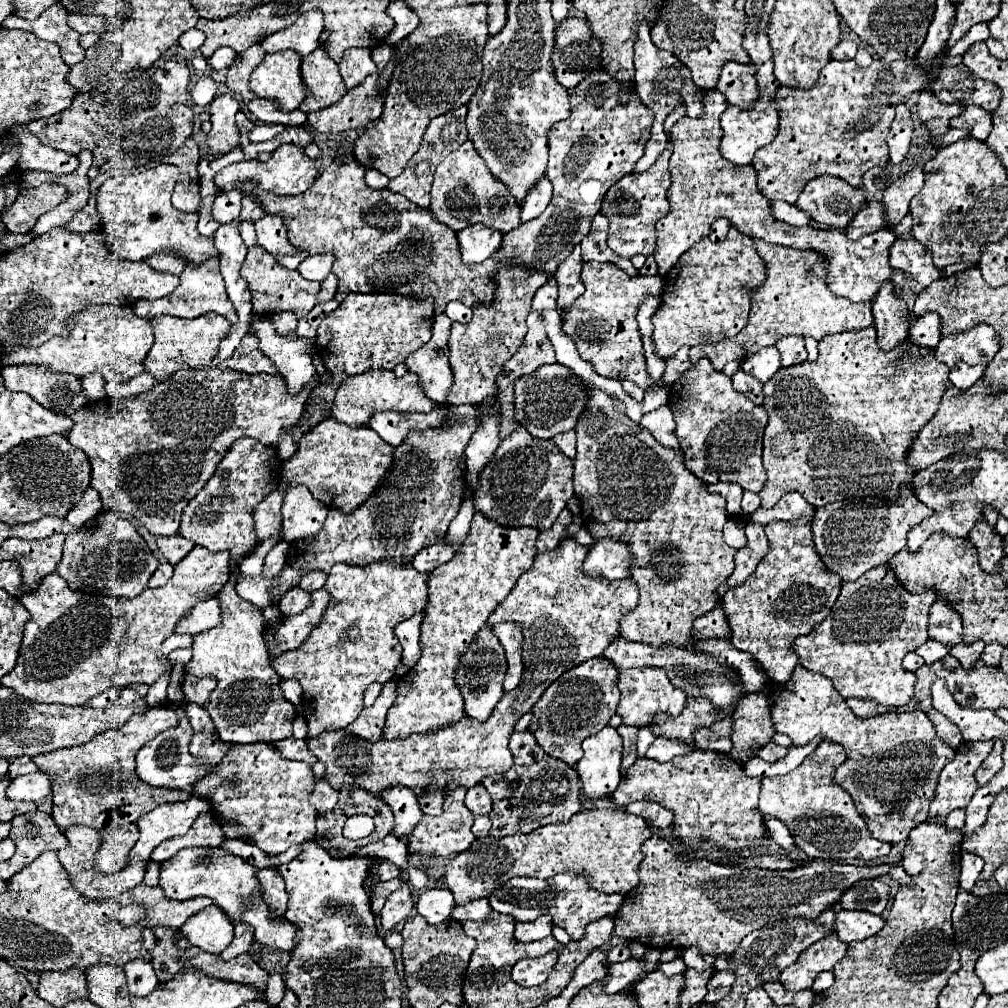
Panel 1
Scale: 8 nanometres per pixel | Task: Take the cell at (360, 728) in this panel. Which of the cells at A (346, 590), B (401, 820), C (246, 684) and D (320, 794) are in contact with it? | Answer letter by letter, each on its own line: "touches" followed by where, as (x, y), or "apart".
A: touches (355, 719)
B: apart
C: apart
D: apart

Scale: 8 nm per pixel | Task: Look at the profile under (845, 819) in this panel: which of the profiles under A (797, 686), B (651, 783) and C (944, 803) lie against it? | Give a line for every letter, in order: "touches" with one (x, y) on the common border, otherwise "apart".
A: touches (850, 794)
B: touches (758, 798)
C: apart

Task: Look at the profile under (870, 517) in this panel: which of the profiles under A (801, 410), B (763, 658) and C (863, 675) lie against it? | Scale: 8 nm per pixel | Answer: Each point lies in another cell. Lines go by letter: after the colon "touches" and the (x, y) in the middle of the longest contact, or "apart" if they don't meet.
A: touches (868, 497)
B: touches (819, 555)
C: touches (865, 573)

